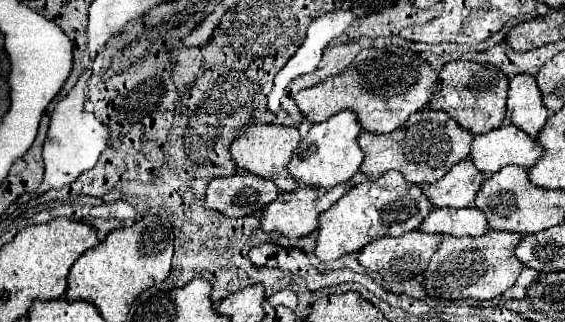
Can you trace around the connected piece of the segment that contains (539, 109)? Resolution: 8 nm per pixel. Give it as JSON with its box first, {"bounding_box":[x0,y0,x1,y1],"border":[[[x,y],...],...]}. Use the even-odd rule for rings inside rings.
{"bounding_box":[506,75,548,137],"border":[[[516,75],[510,79],[508,101],[506,101],[506,125],[516,125],[530,137],[536,137],[544,123],[548,121],[548,111],[542,103],[542,93],[532,75]]]}

